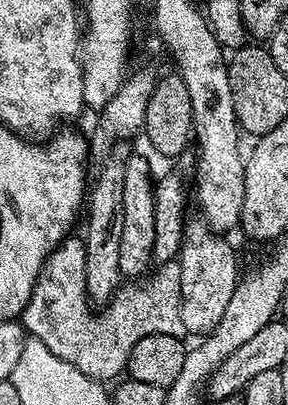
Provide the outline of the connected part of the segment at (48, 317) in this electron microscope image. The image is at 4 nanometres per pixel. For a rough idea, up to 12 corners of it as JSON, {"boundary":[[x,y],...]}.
{"boundary":[[85,244],[42,263],[20,322],[110,384],[144,336],[187,337],[180,268],[122,284],[95,312]]}

